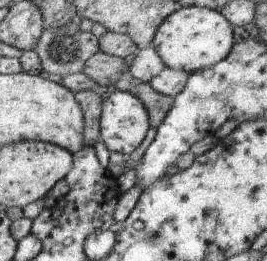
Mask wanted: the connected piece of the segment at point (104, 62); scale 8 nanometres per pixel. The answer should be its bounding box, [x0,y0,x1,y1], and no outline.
[82,51,128,87]

